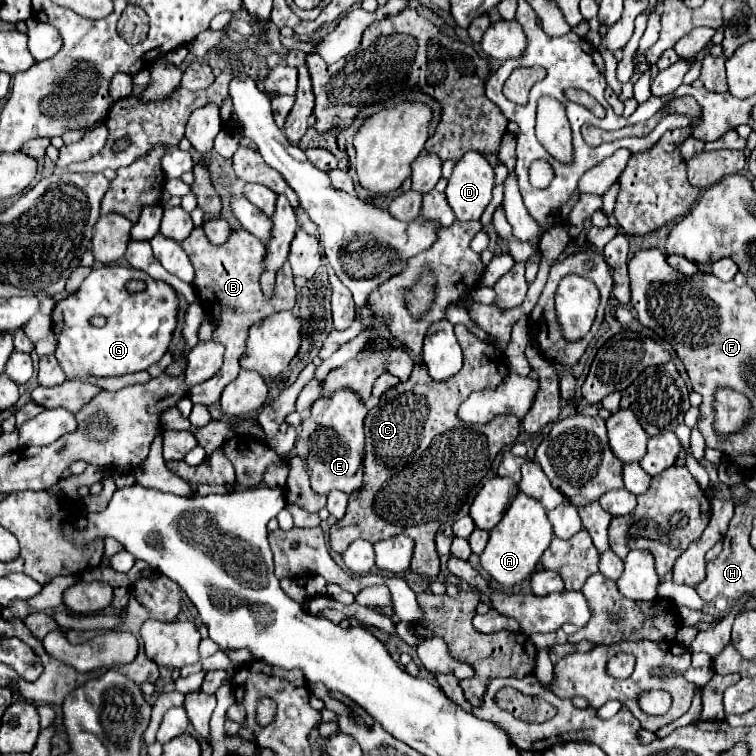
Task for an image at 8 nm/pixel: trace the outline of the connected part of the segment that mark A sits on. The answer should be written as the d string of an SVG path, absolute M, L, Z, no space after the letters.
M520 492L510 504L510 508L506 510L500 524L496 524L490 530L488 546L480 556L482 568L502 586L520 584L536 570L536 564L542 552L550 546L550 540L552 540L552 526L546 518L544 506L538 500Z

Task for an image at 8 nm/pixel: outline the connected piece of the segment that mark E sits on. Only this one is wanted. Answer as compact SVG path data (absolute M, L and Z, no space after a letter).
M340 390L328 398L318 398L312 404L310 418L302 422L300 436L294 446L296 456L308 460L308 476L316 494L340 490L352 494L362 486L362 456L364 456L364 404L352 390Z

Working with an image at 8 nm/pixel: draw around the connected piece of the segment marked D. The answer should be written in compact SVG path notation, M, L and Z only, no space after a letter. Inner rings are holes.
M466 152L452 170L446 186L446 198L460 222L480 220L492 200L494 170L478 152Z

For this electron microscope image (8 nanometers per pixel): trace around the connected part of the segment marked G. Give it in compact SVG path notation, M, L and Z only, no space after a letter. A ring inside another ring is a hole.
M98 266L90 272L90 276L84 278L78 292L70 294L54 306L52 318L56 318L54 332L58 334L54 356L56 360L60 360L60 368L64 368L68 380L90 376L124 376L148 370L148 366L158 362L168 350L172 332L176 328L176 310L176 292L168 284L156 282L146 272L132 266ZM130 280L146 282L146 290L130 294L126 290L126 284ZM94 314L106 316L106 326L94 326L90 322Z

